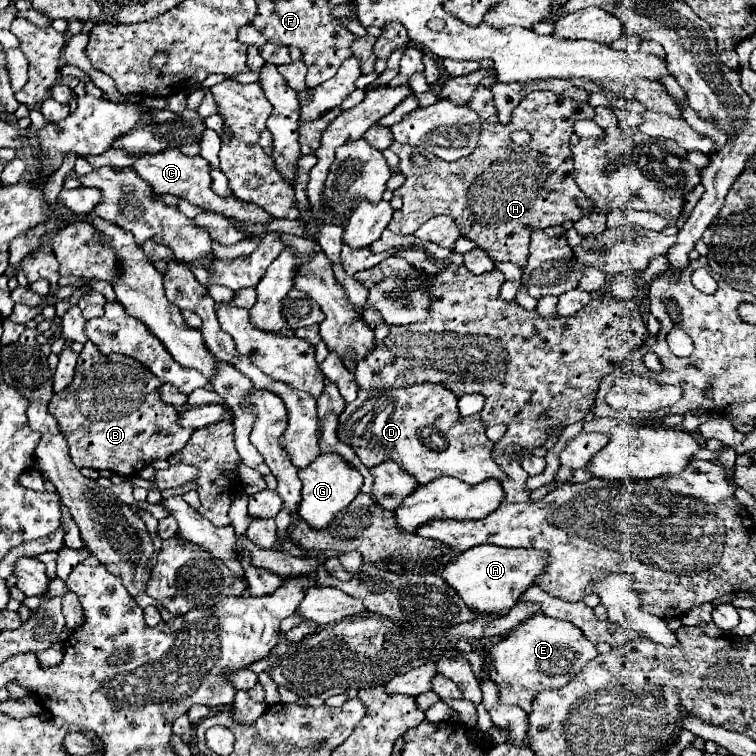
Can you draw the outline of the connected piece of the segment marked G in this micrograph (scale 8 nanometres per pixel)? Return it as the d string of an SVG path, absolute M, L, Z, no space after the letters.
M320 454L310 466L298 470L298 476L302 480L302 502L298 506L298 516L314 530L324 530L334 520L334 516L344 510L360 492L362 476L354 468L348 468L344 460L332 454Z

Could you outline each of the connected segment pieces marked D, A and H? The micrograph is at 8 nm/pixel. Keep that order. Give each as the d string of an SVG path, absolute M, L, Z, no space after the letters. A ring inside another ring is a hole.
M414 384L392 390L358 388L358 398L346 406L346 442L350 442L352 450L368 468L378 466L384 460L394 460L406 472L410 472L418 480L418 484L428 484L440 476L454 476L468 484L478 484L486 478L504 480L506 478L504 470L490 456L494 442L486 438L484 434L486 428L482 424L480 414L458 418L456 402L458 402L456 396L446 388L442 388L440 384Z
M474 546L462 552L456 560L452 560L442 578L460 594L460 598L468 604L468 608L476 608L476 612L486 616L504 616L508 614L520 596L536 584L536 578L548 566L548 552L536 548L502 548L502 546Z
M481 85L469 100L470 108L482 120L482 130L476 150L466 158L444 162L424 150L422 156L426 156L430 164L418 168L410 162L410 156L414 154L412 146L392 142L390 150L398 154L398 168L406 180L394 190L390 200L394 218L390 220L388 230L394 234L414 234L416 228L433 216L445 214L454 218L464 238L476 242L476 246L494 262L512 262L524 268L532 232L538 228L562 226L566 220L578 222L588 212L600 212L600 208L576 186L569 143L574 122L592 120L594 108L588 102L534 90L518 104L518 108L514 108L510 122L500 124L492 95L490 88ZM516 130L530 132L532 140L524 146L514 144L510 134Z

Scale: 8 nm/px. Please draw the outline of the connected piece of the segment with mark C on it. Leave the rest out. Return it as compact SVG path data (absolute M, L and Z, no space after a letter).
M110 148L108 152L102 152L102 154L96 154L96 156L82 156L82 158L88 160L88 164L94 166L94 168L102 168L102 166L110 166L112 170L132 168L132 170L136 170L136 174L142 180L146 180L154 188L154 192L174 194L178 198L186 198L192 204L196 204L200 208L208 208L212 212L224 212L226 216L234 216L238 220L248 220L248 222L268 222L268 220L272 220L272 216L256 204L242 202L234 196L226 196L226 198L216 196L210 190L210 182L212 182L210 164L202 156L186 156L186 154L178 152L176 148L166 148L158 154L134 154L134 152L126 152L126 150L120 150L120 148Z

